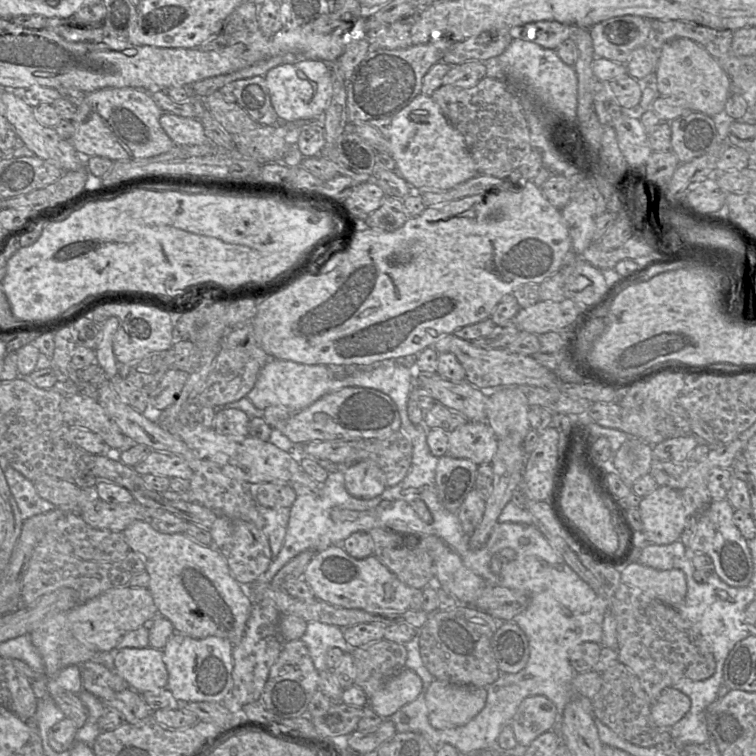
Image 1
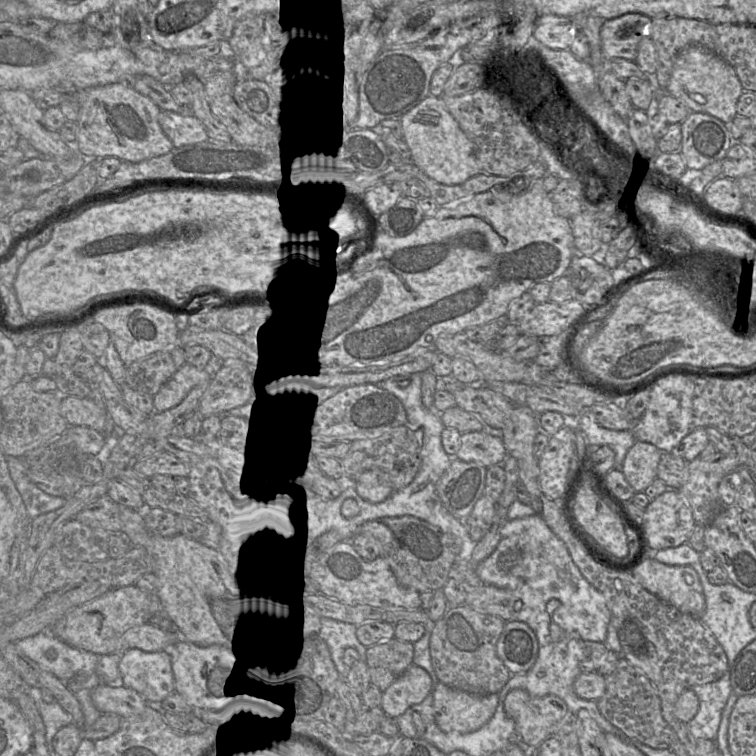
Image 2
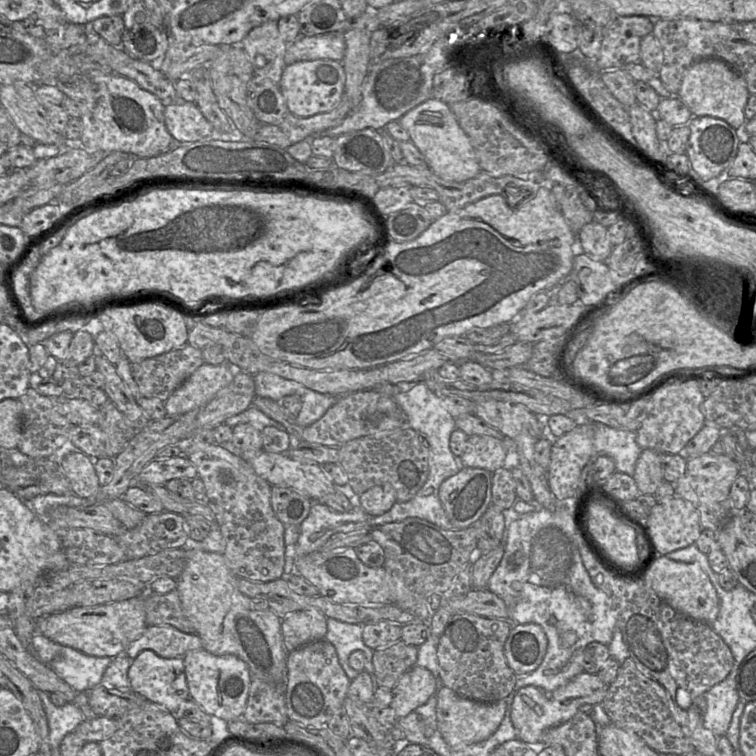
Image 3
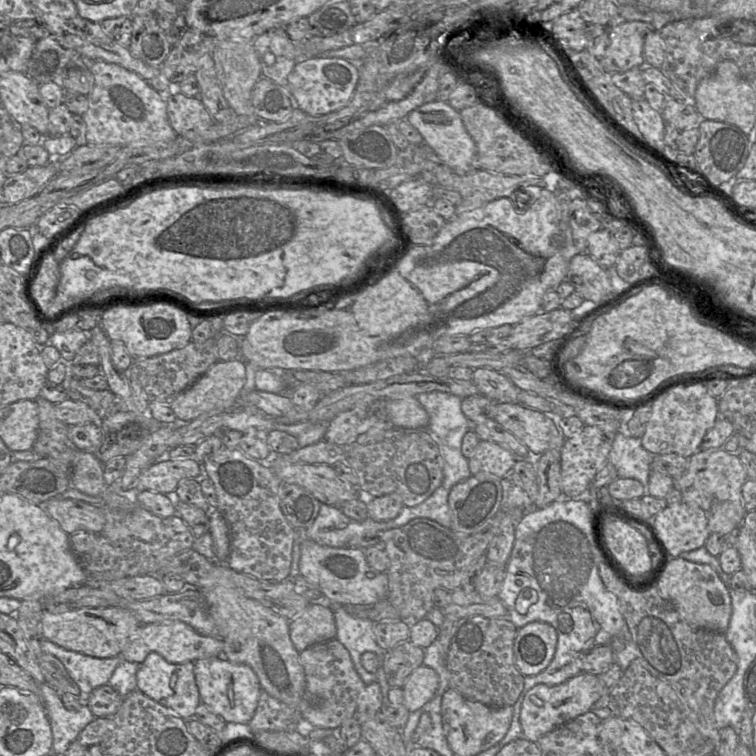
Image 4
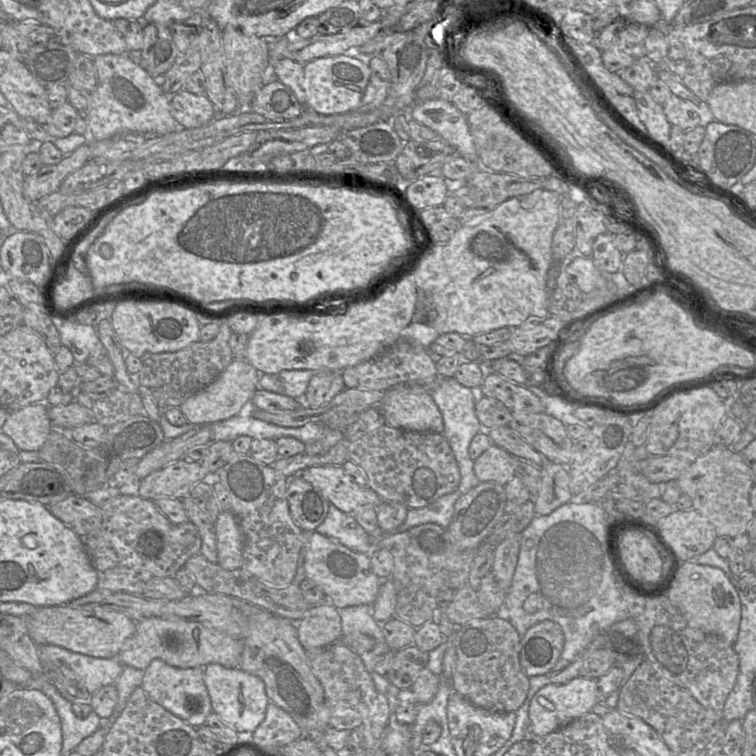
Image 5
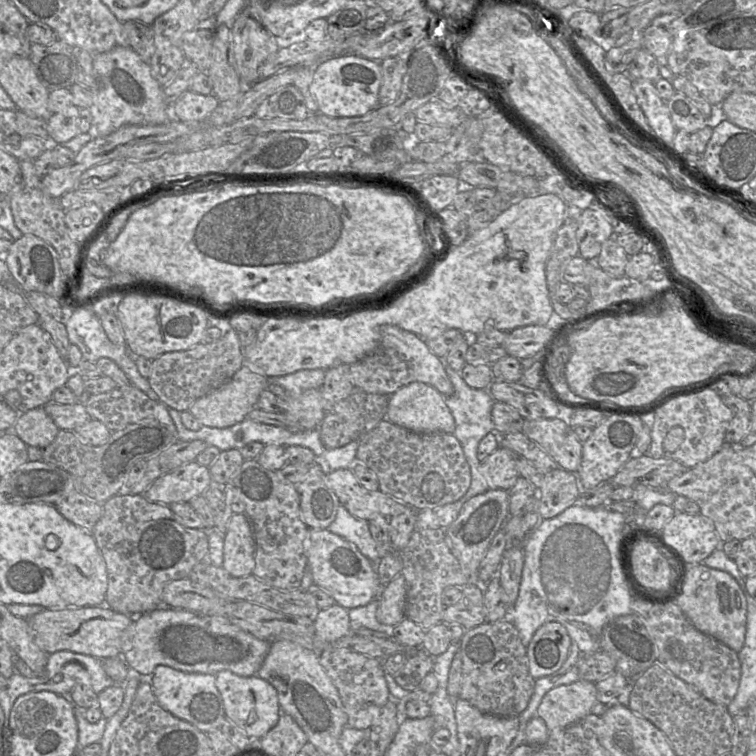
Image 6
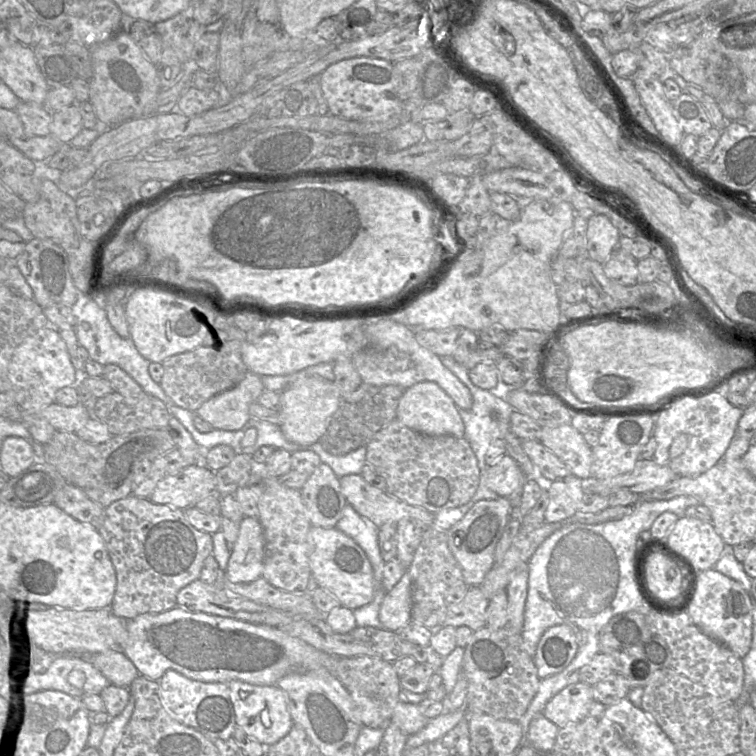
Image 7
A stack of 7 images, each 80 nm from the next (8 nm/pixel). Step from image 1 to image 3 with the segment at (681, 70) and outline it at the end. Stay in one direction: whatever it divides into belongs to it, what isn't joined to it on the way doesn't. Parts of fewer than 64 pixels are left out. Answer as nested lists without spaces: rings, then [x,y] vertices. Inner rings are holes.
[[[708,58],[696,61],[686,70],[677,97],[693,116],[722,119],[737,129],[746,122],[744,108],[749,95],[744,79],[731,66],[721,59]]]

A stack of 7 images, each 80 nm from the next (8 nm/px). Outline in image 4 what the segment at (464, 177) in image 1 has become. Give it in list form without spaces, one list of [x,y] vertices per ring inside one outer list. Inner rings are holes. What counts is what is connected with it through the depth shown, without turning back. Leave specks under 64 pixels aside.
[[[434,100],[410,112],[405,118],[422,135],[424,143],[430,147],[441,161],[457,174],[466,174],[478,169],[476,145],[467,132],[460,116],[447,102]]]

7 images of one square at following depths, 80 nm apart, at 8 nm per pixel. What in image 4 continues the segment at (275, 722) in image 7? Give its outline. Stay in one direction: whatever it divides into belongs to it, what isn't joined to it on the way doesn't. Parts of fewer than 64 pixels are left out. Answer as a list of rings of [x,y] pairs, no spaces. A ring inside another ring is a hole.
[[[210,657],[194,662],[194,675],[201,702],[213,713],[226,723],[249,723],[255,714],[262,690],[257,675],[249,666]]]

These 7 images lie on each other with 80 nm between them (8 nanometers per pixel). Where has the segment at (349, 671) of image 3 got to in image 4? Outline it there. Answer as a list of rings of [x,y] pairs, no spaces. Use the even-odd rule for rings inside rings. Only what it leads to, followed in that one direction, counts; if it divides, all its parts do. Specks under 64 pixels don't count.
[[[344,606],[332,607],[334,607],[337,628],[335,639],[349,651],[354,667],[363,682],[366,685],[377,683],[375,675],[366,671],[362,666],[361,655],[365,652],[372,652],[384,659],[387,650],[377,644],[374,634],[374,624],[378,622],[355,616]]]

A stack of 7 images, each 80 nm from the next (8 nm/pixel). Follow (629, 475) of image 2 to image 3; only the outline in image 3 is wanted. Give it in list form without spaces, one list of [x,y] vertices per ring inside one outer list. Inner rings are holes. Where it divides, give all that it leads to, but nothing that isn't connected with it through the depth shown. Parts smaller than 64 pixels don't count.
[[[643,449],[632,475],[641,494],[653,495],[664,481],[661,455],[651,449]]]

